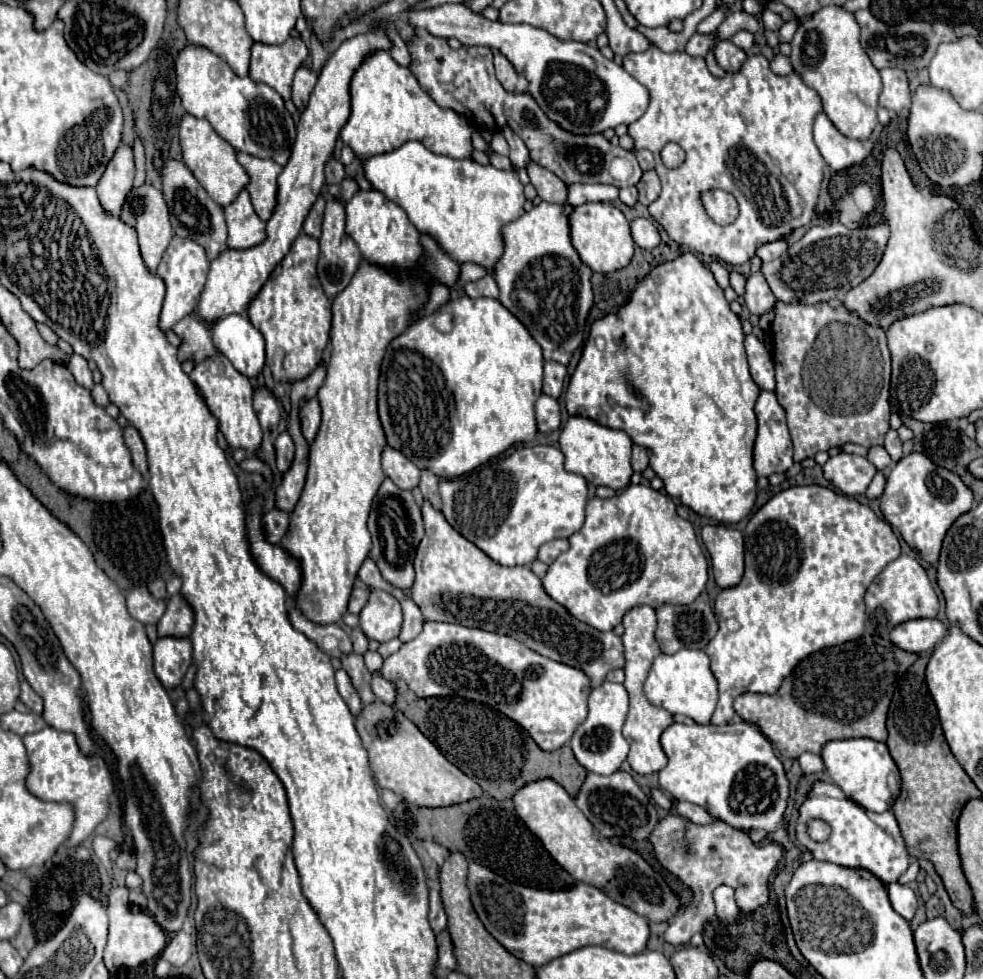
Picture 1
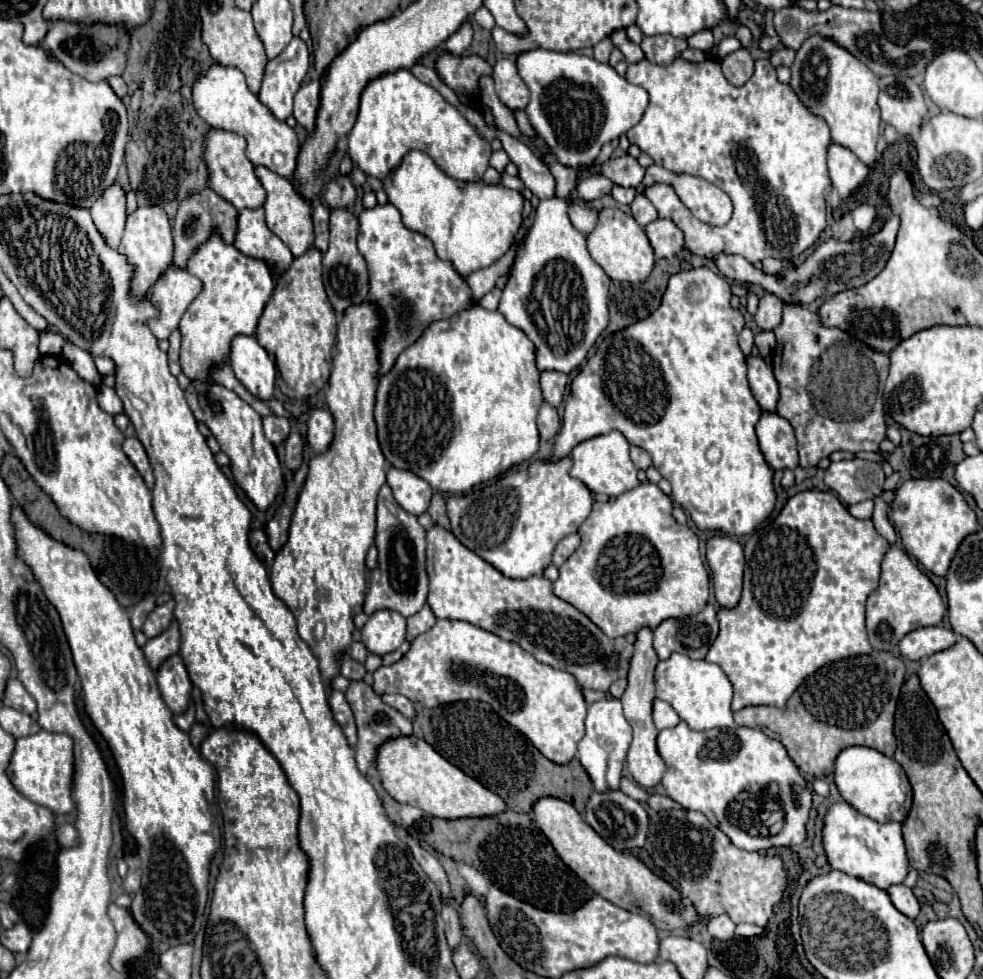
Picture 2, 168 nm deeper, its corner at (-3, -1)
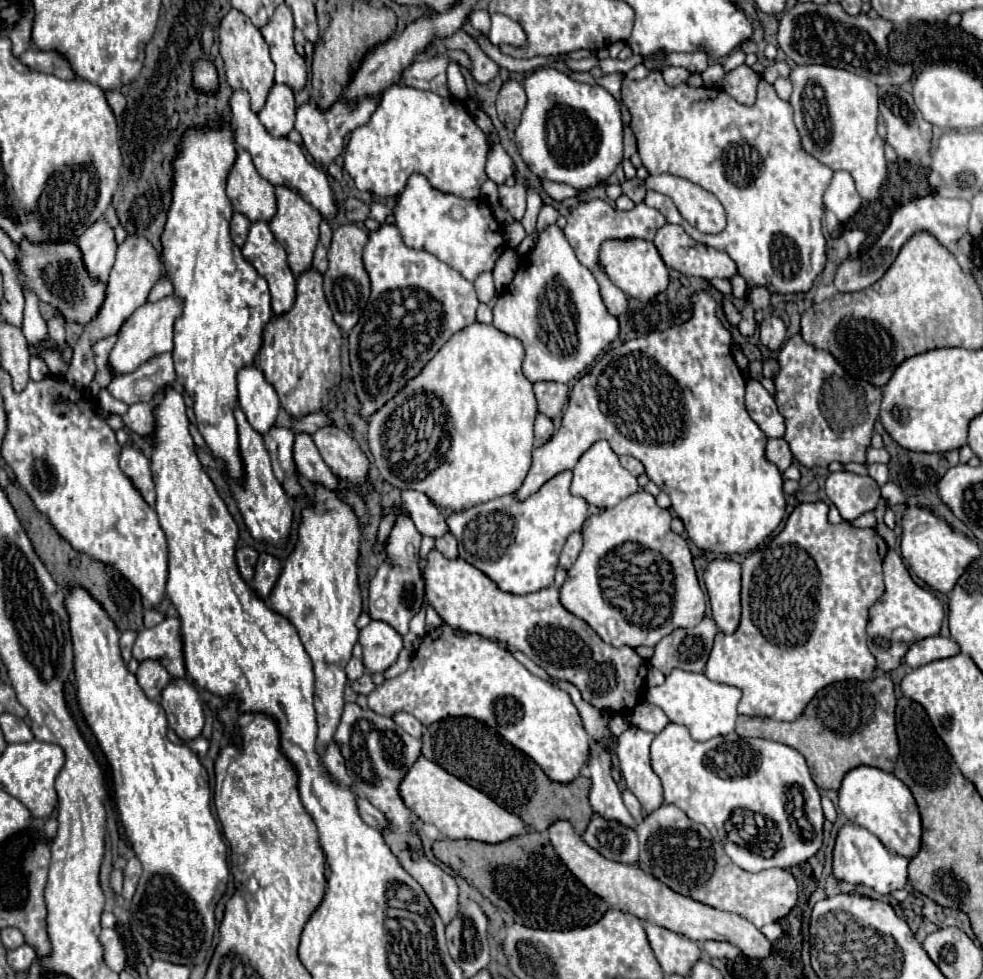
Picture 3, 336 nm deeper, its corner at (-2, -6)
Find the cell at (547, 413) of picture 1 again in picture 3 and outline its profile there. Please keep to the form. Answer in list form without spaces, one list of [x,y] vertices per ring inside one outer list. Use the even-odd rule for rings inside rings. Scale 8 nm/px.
[[[536,415],[536,423],[534,423],[534,445],[536,447],[544,445],[552,435],[554,435],[552,419],[548,419],[546,415]]]

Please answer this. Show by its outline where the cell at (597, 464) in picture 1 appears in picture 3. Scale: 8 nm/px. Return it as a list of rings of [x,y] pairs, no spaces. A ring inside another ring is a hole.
[[[596,441],[576,463],[576,467],[572,469],[574,477],[572,477],[572,485],[570,485],[570,493],[576,497],[586,499],[590,505],[596,505],[598,509],[610,509],[614,505],[618,505],[622,499],[626,499],[628,495],[638,491],[638,481],[634,475],[630,475],[622,465],[618,455],[610,449],[610,445],[606,441]]]

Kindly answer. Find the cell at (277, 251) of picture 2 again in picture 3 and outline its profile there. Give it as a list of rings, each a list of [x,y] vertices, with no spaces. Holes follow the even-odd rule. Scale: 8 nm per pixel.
[[[264,221],[252,223],[242,253],[268,283],[270,297],[272,297],[272,313],[274,315],[284,315],[284,311],[288,311],[288,307],[292,307],[292,303],[296,301],[296,279],[294,279],[294,275],[292,275],[292,271],[288,267],[286,251],[284,251],[284,247],[280,243],[276,243],[272,231],[268,229],[268,223],[264,223]]]

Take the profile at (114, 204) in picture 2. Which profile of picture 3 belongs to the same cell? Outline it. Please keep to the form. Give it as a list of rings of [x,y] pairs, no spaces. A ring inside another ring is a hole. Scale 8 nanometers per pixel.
[[[100,219],[88,227],[88,231],[84,231],[84,235],[78,239],[78,247],[88,275],[96,281],[106,281],[116,255],[114,231],[108,227],[108,223]]]

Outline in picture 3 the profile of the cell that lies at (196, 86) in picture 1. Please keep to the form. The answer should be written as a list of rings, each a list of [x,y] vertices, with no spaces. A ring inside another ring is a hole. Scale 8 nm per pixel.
[[[244,89],[234,91],[234,95],[230,97],[230,109],[232,109],[232,125],[234,125],[234,133],[236,133],[236,137],[234,137],[236,145],[252,155],[252,163],[256,165],[258,173],[264,179],[268,179],[272,185],[282,185],[282,187],[288,187],[290,191],[298,193],[304,201],[308,201],[310,205],[314,205],[320,211],[324,221],[332,221],[338,213],[338,203],[330,189],[328,175],[324,171],[320,171],[318,167],[314,167],[312,163],[308,163],[304,151],[296,143],[292,143],[288,139],[274,139],[264,129],[258,115],[250,109],[250,99]]]

